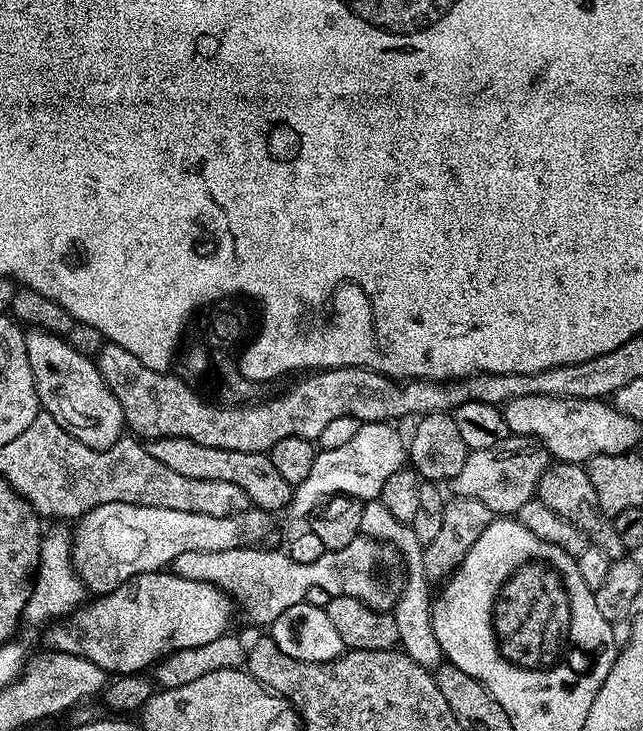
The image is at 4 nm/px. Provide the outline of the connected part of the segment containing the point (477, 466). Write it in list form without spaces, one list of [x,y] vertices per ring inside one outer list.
[[[509,434],[498,446],[490,450],[469,452],[462,470],[450,481],[456,496],[478,498],[494,514],[514,514],[536,496],[542,474],[550,466],[548,451],[530,436]]]

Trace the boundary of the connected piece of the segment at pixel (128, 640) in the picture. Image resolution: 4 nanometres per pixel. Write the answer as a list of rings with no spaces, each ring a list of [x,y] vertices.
[[[171,570],[144,572],[140,576],[133,576],[111,592],[97,595],[94,600],[93,604],[85,603],[75,612],[55,621],[47,629],[47,647],[54,652],[86,658],[109,674],[140,674],[151,669],[169,652],[214,642],[229,631],[228,623],[232,620],[232,608],[234,609],[232,597],[221,588],[201,580],[182,578]]]

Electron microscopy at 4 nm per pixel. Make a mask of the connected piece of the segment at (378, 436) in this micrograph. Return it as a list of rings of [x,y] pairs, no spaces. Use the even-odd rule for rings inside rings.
[[[361,423],[358,434],[334,450],[317,451],[314,467],[307,478],[295,485],[292,494],[290,512],[296,516],[311,517],[325,503],[326,498],[333,496],[354,496],[365,502],[379,497],[386,478],[406,464],[406,440],[395,432],[391,423]]]

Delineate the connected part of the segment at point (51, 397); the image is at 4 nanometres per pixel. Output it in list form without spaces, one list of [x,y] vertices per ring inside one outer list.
[[[25,331],[24,341],[41,409],[86,446],[101,449],[117,444],[126,432],[122,406],[106,386],[95,359],[83,356],[67,339],[49,332]]]

